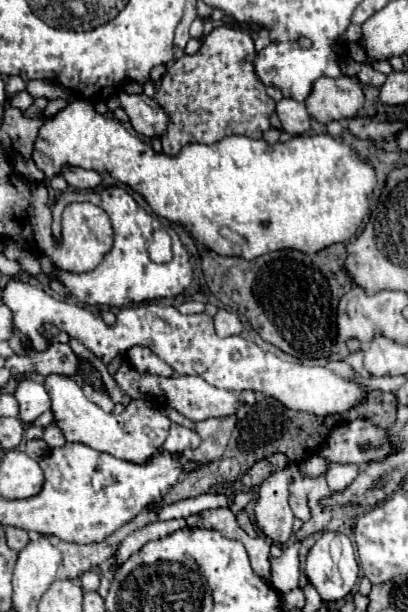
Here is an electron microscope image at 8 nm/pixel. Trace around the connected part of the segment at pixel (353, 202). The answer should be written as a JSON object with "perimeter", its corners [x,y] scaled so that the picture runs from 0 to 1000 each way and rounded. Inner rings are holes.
{"perimeter":[[[211,163],[167,167],[152,183],[98,209],[78,258],[113,291],[147,284],[157,268],[235,281],[260,278],[284,294],[348,317],[387,353],[456,369],[505,405],[539,418],[588,418],[598,425],[623,425],[627,418],[696,405],[770,415],[814,399],[863,392],[907,343],[917,307],[926,301],[917,271],[873,252],[843,229],[814,225],[809,219],[740,219],[676,235],[613,229],[603,222],[559,222],[515,239],[461,235],[431,258],[422,258],[407,252],[377,252],[358,232],[309,216],[289,196],[240,186]]]}

